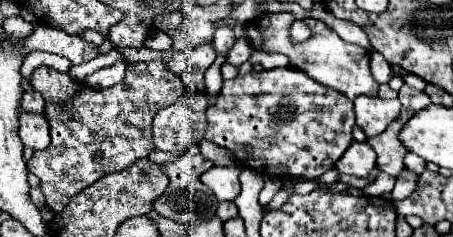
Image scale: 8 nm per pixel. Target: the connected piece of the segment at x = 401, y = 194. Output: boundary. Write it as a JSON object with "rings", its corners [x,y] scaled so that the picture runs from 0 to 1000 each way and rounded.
{"rings":[[[890,709],[890,726],[872,751],[872,793],[868,793],[868,844],[894,844],[898,827],[907,827],[907,810],[916,810],[925,768],[925,743],[916,726],[907,726],[903,709]]]}

